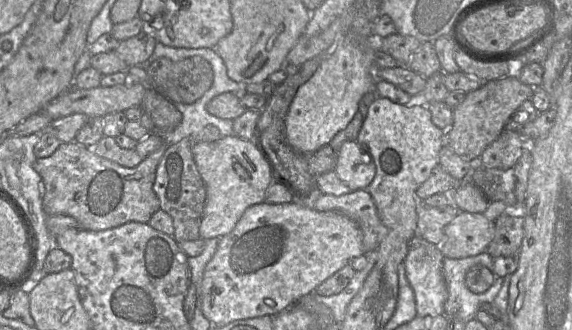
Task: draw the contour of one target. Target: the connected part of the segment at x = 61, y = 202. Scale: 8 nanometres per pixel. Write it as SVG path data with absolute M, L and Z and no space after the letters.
M76 142L61 143L49 157L37 158L34 169L42 178L43 209L48 216L73 217L88 231L103 231L129 222L148 224L152 215L160 210L160 202L153 191L156 168L167 145L133 168L126 168L100 157Z

